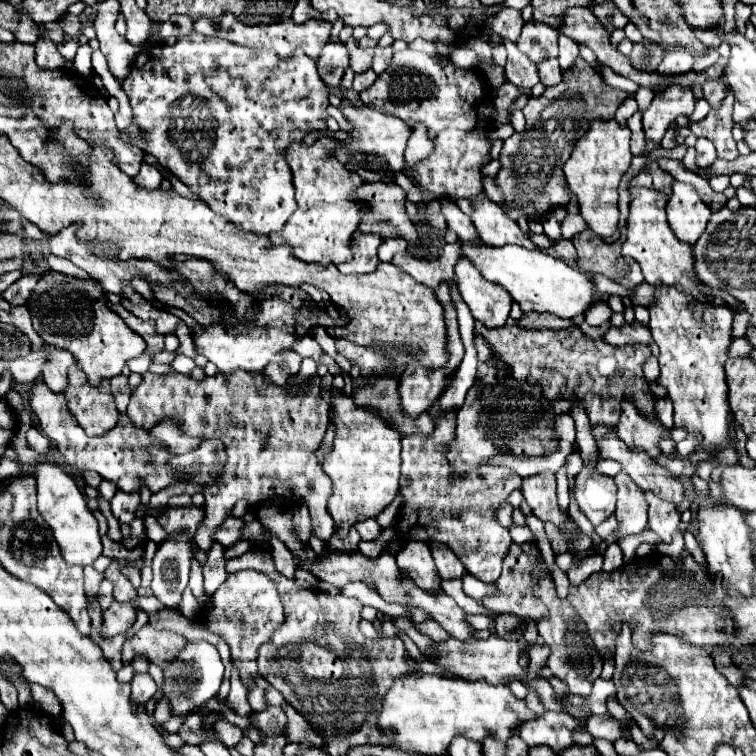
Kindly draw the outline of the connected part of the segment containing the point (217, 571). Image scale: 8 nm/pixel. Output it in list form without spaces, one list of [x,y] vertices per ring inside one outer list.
[[[214,542],[212,550],[208,554],[208,562],[204,566],[204,588],[206,594],[212,596],[220,584],[224,584],[228,572],[226,572],[226,546]]]

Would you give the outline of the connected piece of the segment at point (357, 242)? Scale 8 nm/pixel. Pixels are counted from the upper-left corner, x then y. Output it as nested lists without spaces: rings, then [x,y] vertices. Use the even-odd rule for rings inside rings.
[[[354,234],[354,260],[337,265],[342,274],[363,274],[374,271],[380,260],[378,248],[382,244],[376,234]]]

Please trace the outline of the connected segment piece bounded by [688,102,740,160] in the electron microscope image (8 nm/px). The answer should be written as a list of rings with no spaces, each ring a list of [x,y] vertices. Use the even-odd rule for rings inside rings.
[[[722,102],[722,106],[720,108],[712,108],[706,118],[702,118],[700,122],[692,122],[688,126],[688,130],[694,136],[704,136],[710,142],[714,142],[718,158],[734,160],[740,154],[738,154],[736,142],[732,138],[732,126],[734,126],[732,106],[730,106],[730,102],[728,104]]]

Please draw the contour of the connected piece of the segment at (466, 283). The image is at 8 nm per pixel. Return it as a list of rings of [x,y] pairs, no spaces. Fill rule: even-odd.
[[[460,258],[454,266],[456,282],[462,300],[468,304],[472,316],[482,320],[486,326],[502,326],[510,314],[512,296],[500,288],[498,284],[492,284],[472,268],[472,262]]]

